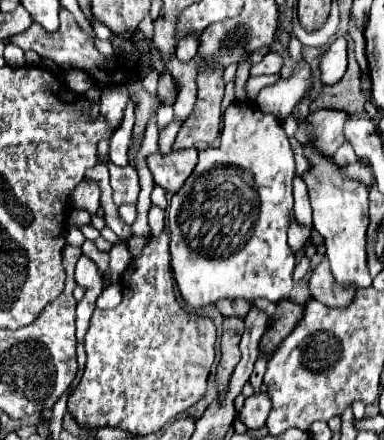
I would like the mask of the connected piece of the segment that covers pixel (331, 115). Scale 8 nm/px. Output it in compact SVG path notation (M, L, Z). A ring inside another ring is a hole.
M319 109L309 115L309 121L313 123L313 145L325 155L333 155L337 147L345 143L343 125L347 121L347 111L337 109Z

